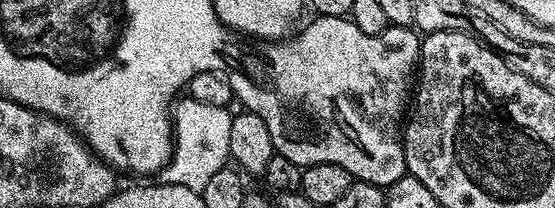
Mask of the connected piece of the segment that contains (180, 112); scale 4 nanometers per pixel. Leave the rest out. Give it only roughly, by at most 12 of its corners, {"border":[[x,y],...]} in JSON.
{"border":[[227,107],[172,108],[162,183],[200,192],[230,162]]}

